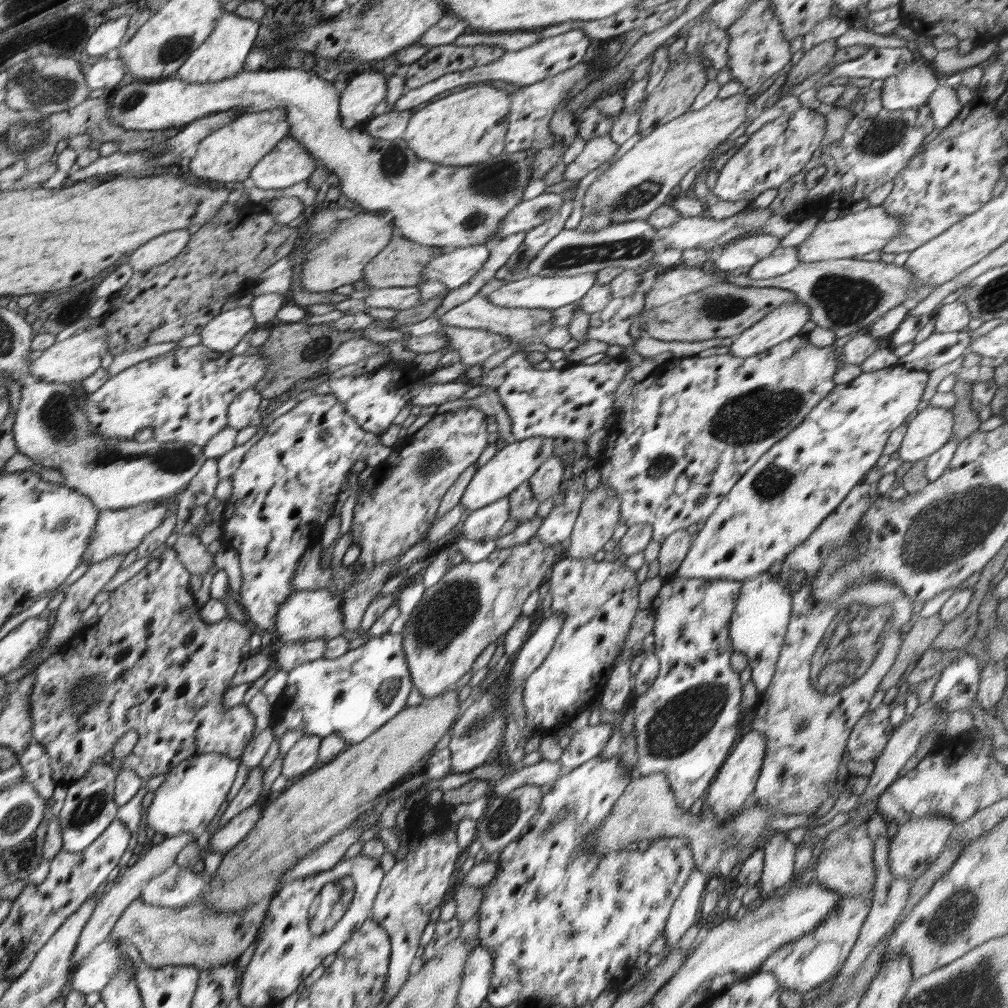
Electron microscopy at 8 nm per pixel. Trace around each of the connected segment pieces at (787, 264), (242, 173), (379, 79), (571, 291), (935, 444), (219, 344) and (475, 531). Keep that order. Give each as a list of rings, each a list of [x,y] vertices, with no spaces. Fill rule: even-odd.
[[[778,247],[774,254],[766,256],[766,259],[760,260],[750,267],[747,276],[753,280],[765,280],[776,276],[787,274],[800,266],[798,261],[797,247]]]
[[[285,108],[262,110],[244,114],[230,121],[203,138],[195,147],[196,152],[189,164],[189,172],[207,182],[243,182],[251,174],[253,166],[268,154],[284,137],[289,136],[289,124]]]
[[[364,72],[356,78],[350,78],[350,83],[340,88],[339,116],[356,125],[372,117],[375,106],[388,94],[386,76],[380,72]]]
[[[578,274],[572,277],[526,277],[522,280],[508,281],[486,298],[496,306],[507,308],[536,308],[536,309],[558,309],[562,306],[579,302],[597,282],[596,274]]]
[[[928,406],[908,423],[895,456],[916,462],[934,454],[953,436],[954,415],[949,408]]]
[[[248,307],[221,312],[201,330],[201,344],[215,351],[232,350],[245,334],[254,331],[255,320]]]
[[[504,497],[474,510],[462,524],[461,534],[468,540],[492,541],[508,520],[508,498]]]

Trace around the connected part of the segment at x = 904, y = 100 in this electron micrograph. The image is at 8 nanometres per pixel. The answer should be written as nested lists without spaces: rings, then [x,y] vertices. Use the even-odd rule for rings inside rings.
[[[912,61],[902,72],[883,79],[881,101],[886,110],[904,110],[927,104],[930,94],[938,86],[938,73],[927,62]]]

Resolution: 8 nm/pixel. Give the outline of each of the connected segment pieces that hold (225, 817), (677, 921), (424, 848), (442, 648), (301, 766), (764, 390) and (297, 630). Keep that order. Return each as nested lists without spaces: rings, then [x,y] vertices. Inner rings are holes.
[[[260,765],[250,770],[244,786],[242,786],[240,792],[238,792],[235,798],[228,804],[226,810],[224,810],[216,831],[229,820],[232,820],[237,814],[240,814],[240,812],[246,810],[249,806],[263,799],[261,793],[264,772],[264,768],[260,768]]]
[[[698,868],[690,873],[690,878],[674,901],[663,930],[667,946],[675,948],[686,930],[699,923],[701,900],[708,880],[708,873],[700,872]]]
[[[424,798],[412,806],[407,827],[404,829],[411,836],[409,852],[406,858],[396,862],[384,875],[375,898],[371,919],[388,933],[391,942],[386,988],[384,988],[384,998],[381,1002],[390,1004],[408,980],[410,966],[420,946],[422,931],[426,930],[430,920],[430,913],[448,894],[454,864],[462,852],[458,847],[458,838],[455,833],[457,824],[450,823],[449,811],[450,807],[427,805]]]
[[[538,537],[510,548],[496,549],[480,562],[462,561],[451,566],[435,584],[425,588],[418,606],[406,616],[407,628],[403,636],[403,649],[413,686],[426,698],[434,698],[454,687],[470,671],[481,652],[499,636],[505,635],[522,614],[522,604],[531,592],[538,590],[549,571],[565,554],[562,543],[547,545]]]
[[[304,735],[298,740],[283,758],[281,775],[288,780],[304,776],[315,766],[321,741],[322,737],[317,735]]]
[[[798,334],[749,357],[737,357],[730,352],[704,358],[673,356],[638,384],[626,376],[615,392],[613,412],[617,417],[607,431],[599,480],[599,484],[609,486],[620,500],[620,523],[629,527],[648,523],[653,532],[652,540],[661,543],[678,529],[684,530],[694,522],[708,519],[728,488],[732,488],[773,444],[792,432],[833,390],[836,383],[832,373],[842,366],[836,361],[838,352],[833,344],[818,348],[809,343],[807,335]],[[680,470],[682,478],[688,480],[688,488],[682,496],[676,492]],[[692,474],[698,476],[694,484]],[[700,496],[704,496],[704,502],[696,506]]]
[[[326,588],[294,591],[278,607],[274,630],[279,643],[336,638],[344,632],[342,600],[334,598]]]

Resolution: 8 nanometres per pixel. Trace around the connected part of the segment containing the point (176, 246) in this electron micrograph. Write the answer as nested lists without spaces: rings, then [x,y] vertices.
[[[172,230],[148,240],[146,244],[132,252],[130,256],[132,272],[148,272],[156,266],[166,264],[186,248],[190,238],[191,235],[187,230]]]

